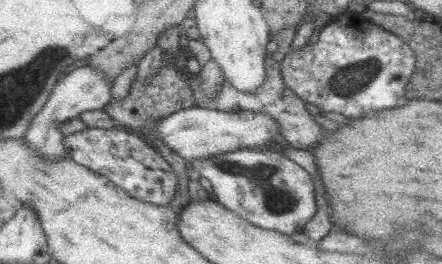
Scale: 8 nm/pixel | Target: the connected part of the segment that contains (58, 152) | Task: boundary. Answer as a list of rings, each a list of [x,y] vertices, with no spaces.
[[[89,64],[64,74],[48,102],[34,118],[27,135],[25,135],[25,141],[29,141],[33,151],[42,158],[48,160],[65,158],[68,149],[65,148],[64,132],[59,129],[60,123],[78,118],[79,114],[89,110],[103,110],[112,101],[111,85],[112,83],[109,83],[109,79],[103,71],[91,67]]]

